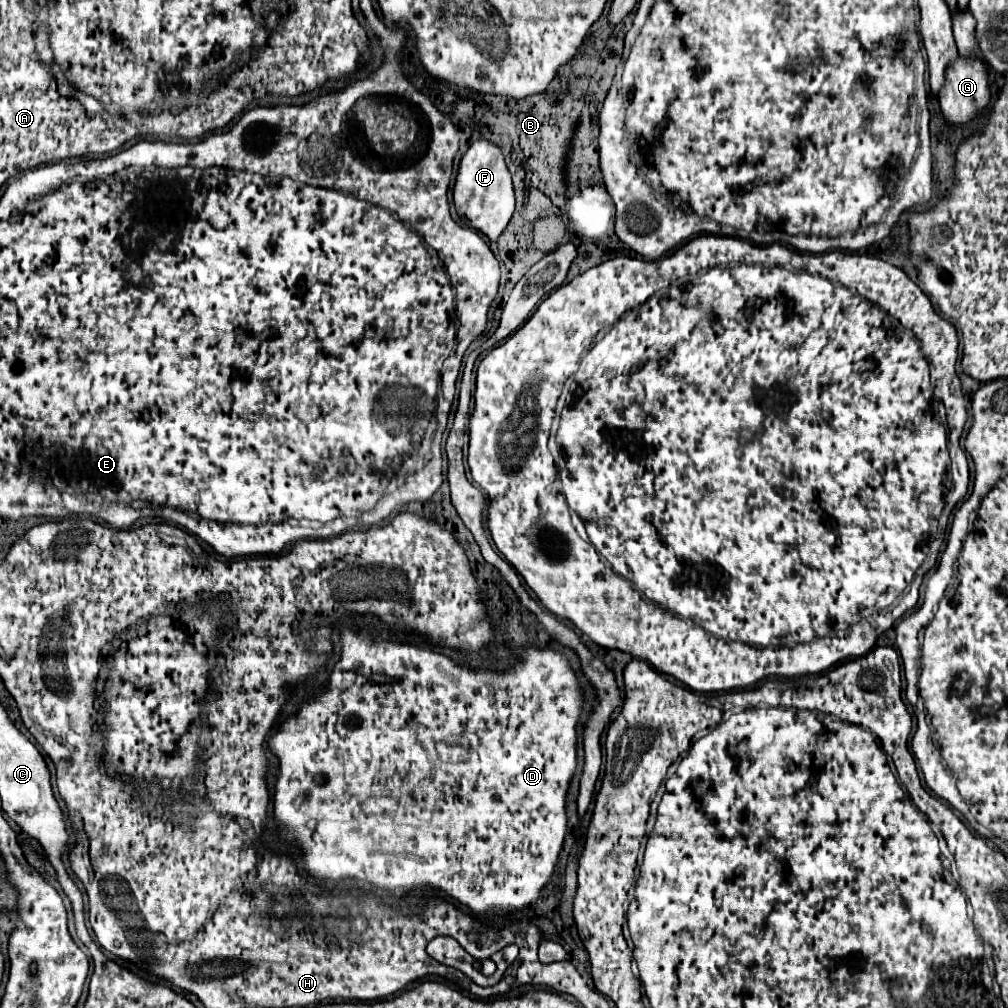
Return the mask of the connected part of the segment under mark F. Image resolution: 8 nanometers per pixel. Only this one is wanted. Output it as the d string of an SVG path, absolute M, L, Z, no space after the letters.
M485 138L475 140L469 150L463 154L457 182L453 190L453 202L457 214L467 220L467 224L479 232L483 232L489 240L497 240L505 226L509 224L515 210L515 194L509 168L505 164L505 156L501 148Z

